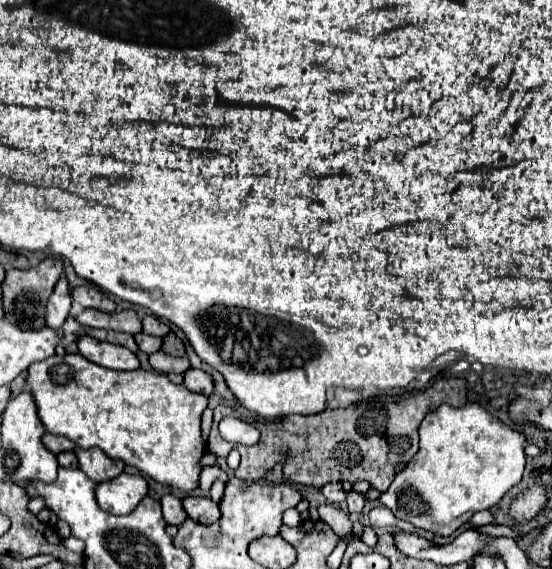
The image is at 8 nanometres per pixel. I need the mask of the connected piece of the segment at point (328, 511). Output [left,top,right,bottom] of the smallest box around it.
[317,503,351,537]

